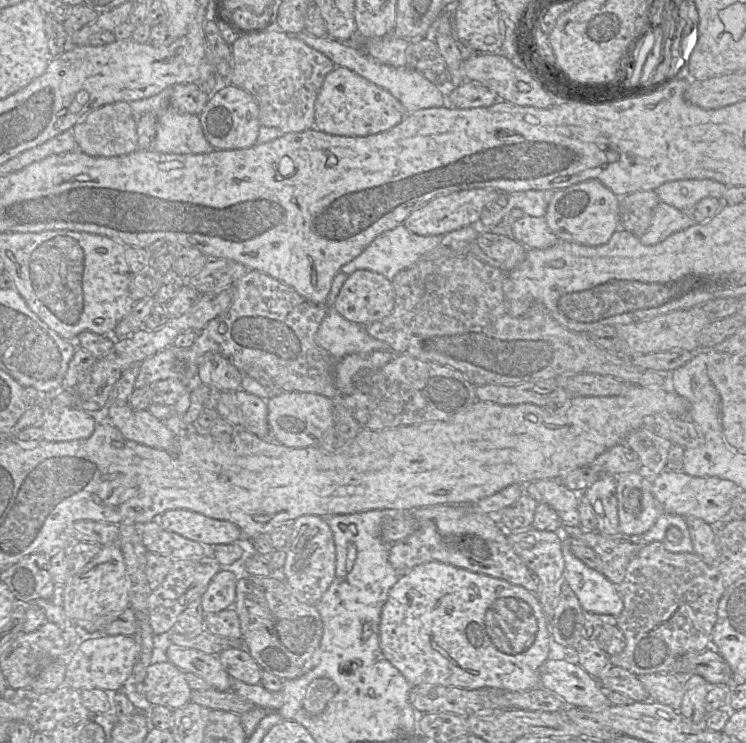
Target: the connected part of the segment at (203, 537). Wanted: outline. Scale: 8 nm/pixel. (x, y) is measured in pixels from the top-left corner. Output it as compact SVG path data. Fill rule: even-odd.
M187 509L167 510L153 518L164 530L206 544L231 544L243 537L241 529L226 520Z

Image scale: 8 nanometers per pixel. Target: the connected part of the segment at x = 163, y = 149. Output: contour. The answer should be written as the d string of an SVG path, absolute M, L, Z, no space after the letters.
M165 89L158 95L129 102L136 121L146 112L151 112L156 115L157 130L153 142L153 149L156 152L166 154L202 154L215 150L203 133L199 115L177 111L170 103L170 96L171 89Z

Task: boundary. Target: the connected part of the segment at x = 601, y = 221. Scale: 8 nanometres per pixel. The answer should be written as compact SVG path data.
M590 179L555 190L545 220L559 240L587 246L600 246L619 229L620 198L599 180Z

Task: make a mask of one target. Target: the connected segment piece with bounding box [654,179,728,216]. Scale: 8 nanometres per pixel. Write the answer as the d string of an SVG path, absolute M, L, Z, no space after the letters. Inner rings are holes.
M685 179L663 183L654 190L660 201L676 209L690 213L697 203L706 197L723 199L728 187L712 179Z

